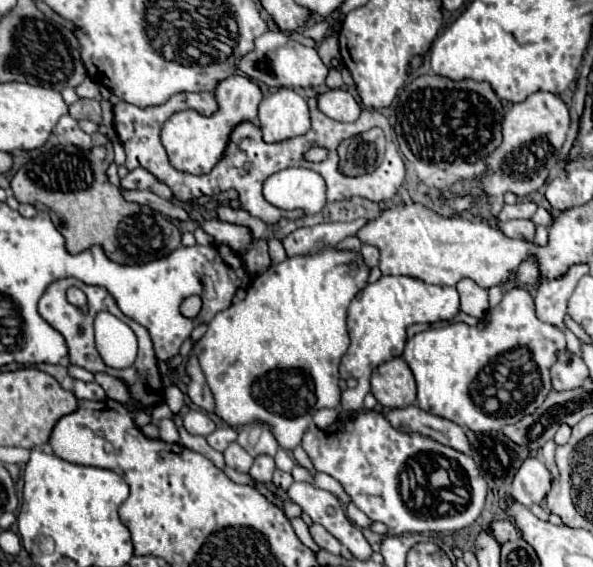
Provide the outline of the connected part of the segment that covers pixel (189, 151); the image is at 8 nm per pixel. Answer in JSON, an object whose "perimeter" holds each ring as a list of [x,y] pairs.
{"perimeter":[[[232,75],[224,79],[224,83],[220,83],[220,87],[216,87],[214,93],[220,103],[220,111],[216,111],[216,115],[204,117],[196,111],[180,111],[172,115],[162,129],[162,145],[166,147],[172,165],[180,171],[188,171],[194,175],[208,173],[220,161],[220,155],[224,153],[232,127],[236,127],[236,123],[242,123],[244,119],[254,121],[258,117],[262,91],[248,77]]]}

